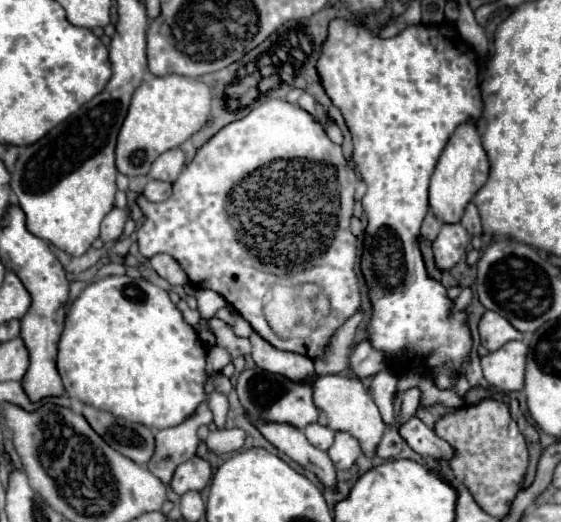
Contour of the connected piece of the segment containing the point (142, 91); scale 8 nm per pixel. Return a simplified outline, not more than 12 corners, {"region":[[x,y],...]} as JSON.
{"region":[[150,77],[134,91],[116,169],[148,175],[210,115],[198,79]]}

